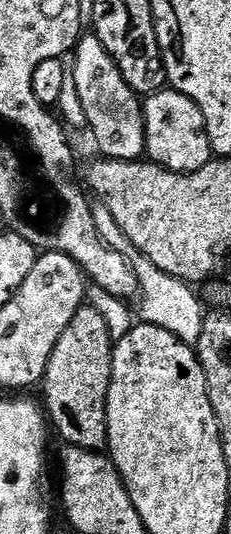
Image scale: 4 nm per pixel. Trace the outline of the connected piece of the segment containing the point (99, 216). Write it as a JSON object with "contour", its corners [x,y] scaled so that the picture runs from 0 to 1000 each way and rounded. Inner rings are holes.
{"contour":[[[420,378],[398,388],[411,427],[420,427],[433,446],[476,468],[558,487],[597,519],[602,567],[610,566],[606,597],[623,605],[680,609],[706,618],[732,618],[736,624],[749,624],[758,631],[801,644],[848,646],[866,637],[866,625],[879,624],[887,605],[887,579],[861,564],[857,549],[805,526],[762,517],[714,515],[693,502],[662,498],[654,487],[606,478],[589,463],[558,453],[558,446],[541,442],[541,434],[494,414],[489,401],[472,399],[463,384]]]}

